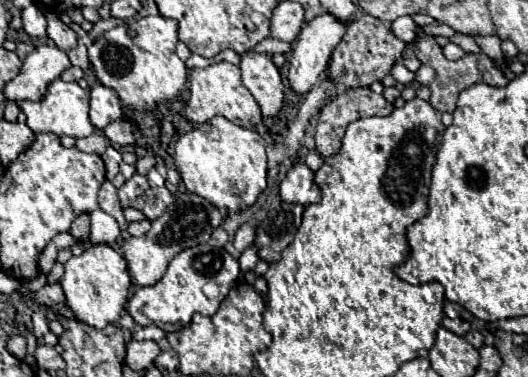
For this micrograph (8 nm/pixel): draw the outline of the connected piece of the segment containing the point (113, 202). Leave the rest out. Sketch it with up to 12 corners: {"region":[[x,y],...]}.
{"region":[[104,182],[98,192],[100,210],[114,216],[122,230],[126,220],[112,182]]}

